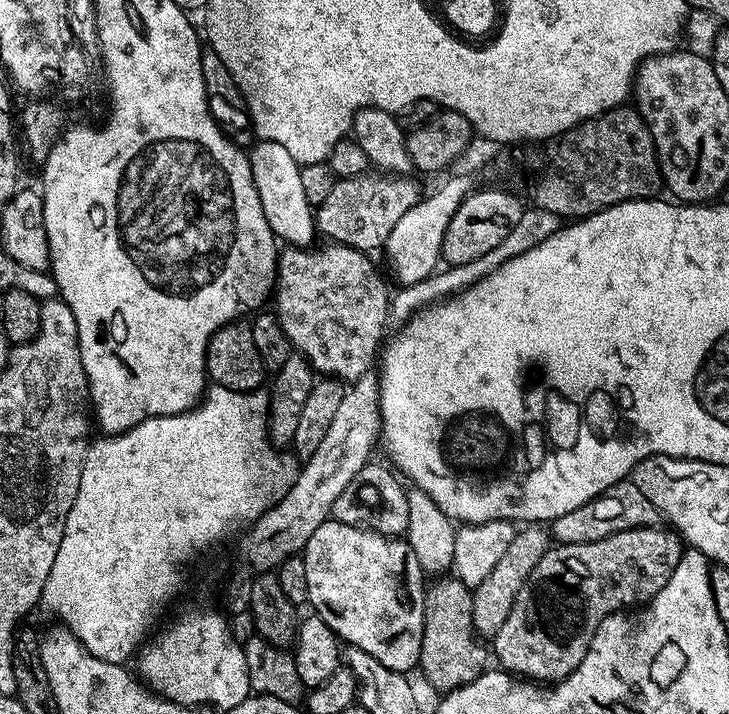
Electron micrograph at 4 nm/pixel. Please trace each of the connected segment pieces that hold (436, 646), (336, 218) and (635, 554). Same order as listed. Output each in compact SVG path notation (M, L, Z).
M455 578L440 580L433 588L431 585L426 592L424 633L420 642L418 668L438 693L447 694L480 675L485 667L484 652L476 645L475 639L477 640L472 627L472 592L469 585Z
M376 174L337 179L328 197L314 212L321 227L325 227L335 241L347 244L349 248L369 250L368 248L376 248L379 244L386 243L388 235L397 231L396 223L400 219L401 223L422 199L422 193L408 181L408 178L388 179L372 175Z
M635 527L612 532L609 536L601 535L584 544L556 544L549 547L525 578L506 622L494 637L496 656L509 673L519 674L532 682L559 682L566 679L580 665L582 658L586 658L588 644L604 617L629 606L651 601L658 590L666 586L682 555L681 537L667 527Z

